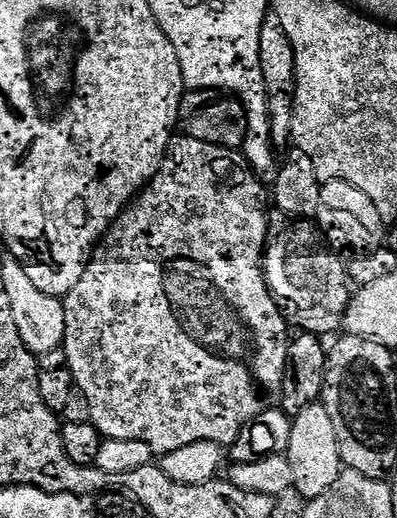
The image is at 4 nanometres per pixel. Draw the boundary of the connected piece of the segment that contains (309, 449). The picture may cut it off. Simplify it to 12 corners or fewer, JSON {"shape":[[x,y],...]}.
{"shape":[[327,413],[291,421],[285,455],[304,501],[340,483],[343,460]]}

